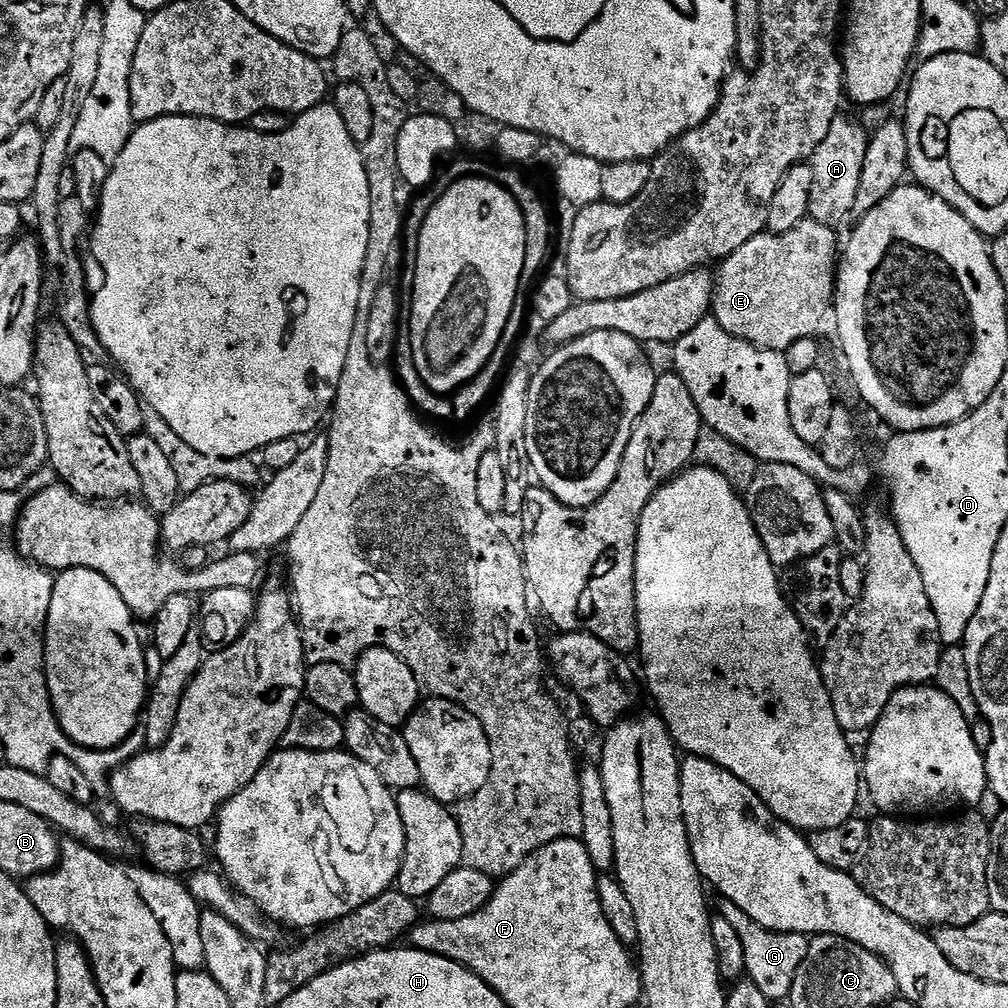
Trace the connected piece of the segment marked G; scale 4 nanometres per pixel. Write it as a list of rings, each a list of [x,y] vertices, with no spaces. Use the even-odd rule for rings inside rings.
[[[721,899],[719,903],[719,915],[724,916],[726,922],[730,922],[730,926],[734,926],[738,938],[742,938],[742,947],[746,949],[747,979],[752,980],[754,986],[758,986],[758,990],[762,990],[762,994],[766,994],[768,1000],[787,1001],[792,995],[794,974],[798,974],[798,966],[802,966],[803,960],[806,959],[809,937],[797,932],[766,930],[766,926],[758,926],[758,922],[754,922],[750,918],[750,914],[746,914],[746,910],[738,910],[738,906],[734,906],[734,902]]]

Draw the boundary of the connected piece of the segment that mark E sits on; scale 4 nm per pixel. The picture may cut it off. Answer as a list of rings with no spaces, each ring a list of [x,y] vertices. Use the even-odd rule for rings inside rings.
[[[811,218],[803,220],[794,230],[786,230],[786,234],[760,232],[746,246],[734,250],[719,265],[720,276],[715,277],[712,293],[711,315],[734,338],[742,338],[756,348],[769,348],[771,352],[788,351],[798,338],[816,336],[820,323],[829,319],[830,309],[836,295],[836,273],[838,271],[837,233],[831,228],[822,226]]]

